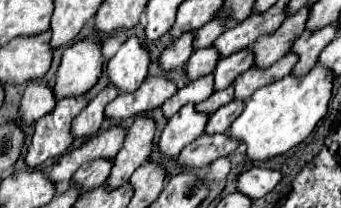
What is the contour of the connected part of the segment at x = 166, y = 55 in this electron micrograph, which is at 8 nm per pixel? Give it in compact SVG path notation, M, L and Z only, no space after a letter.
M185 33L183 37L179 37L171 47L167 47L161 57L159 57L159 67L163 71L173 71L175 67L183 67L187 63L187 59L193 53L193 33Z

